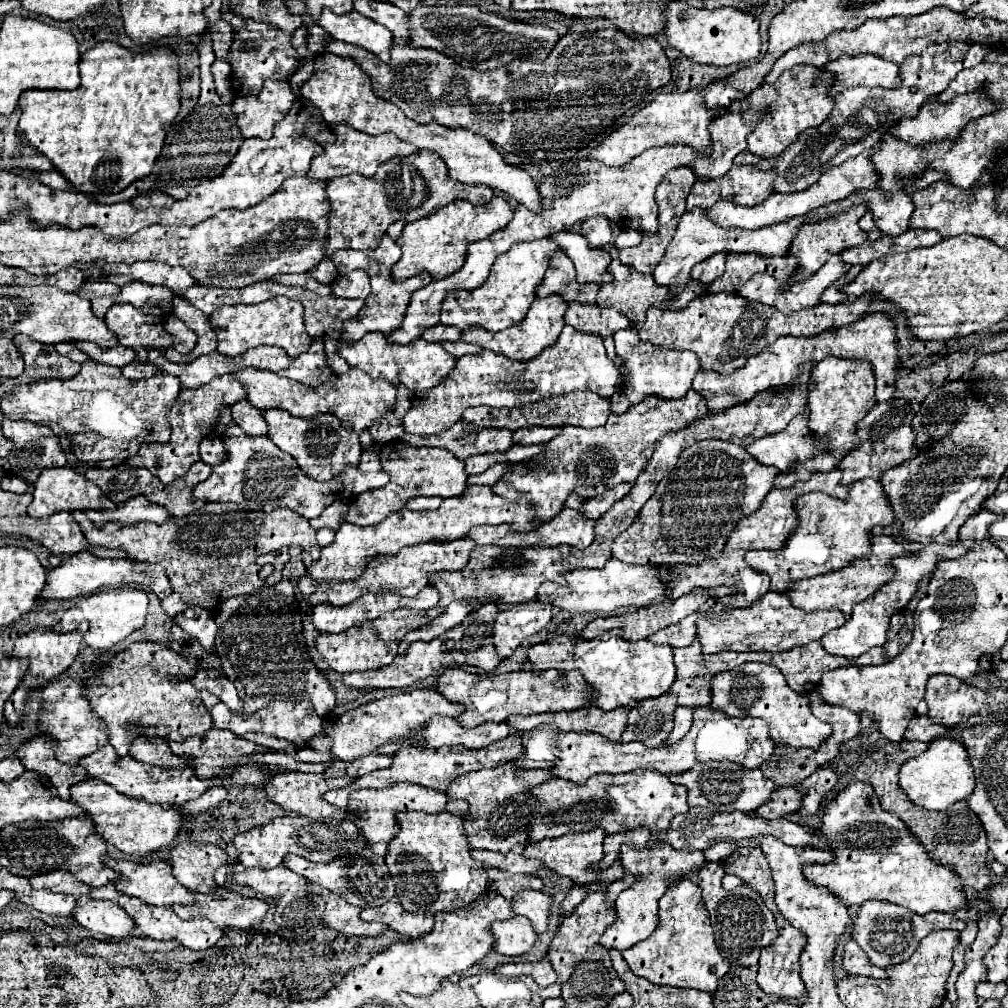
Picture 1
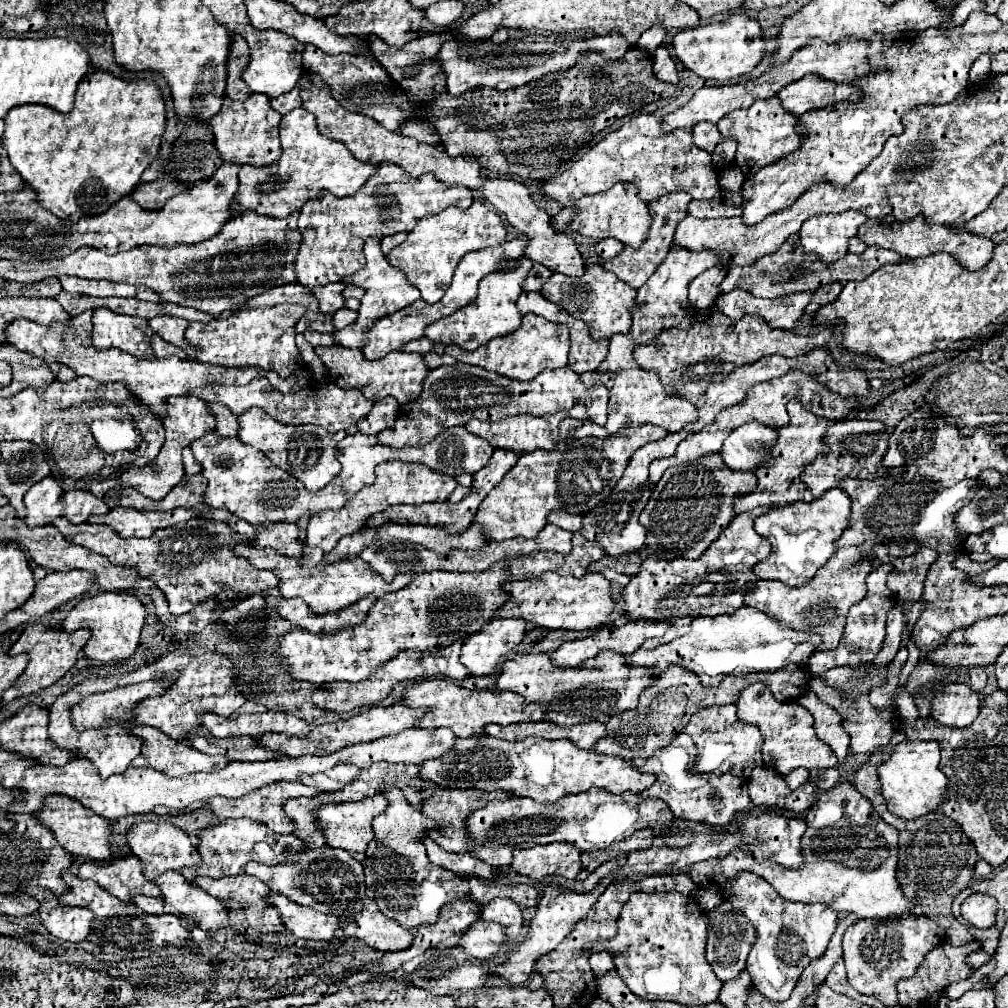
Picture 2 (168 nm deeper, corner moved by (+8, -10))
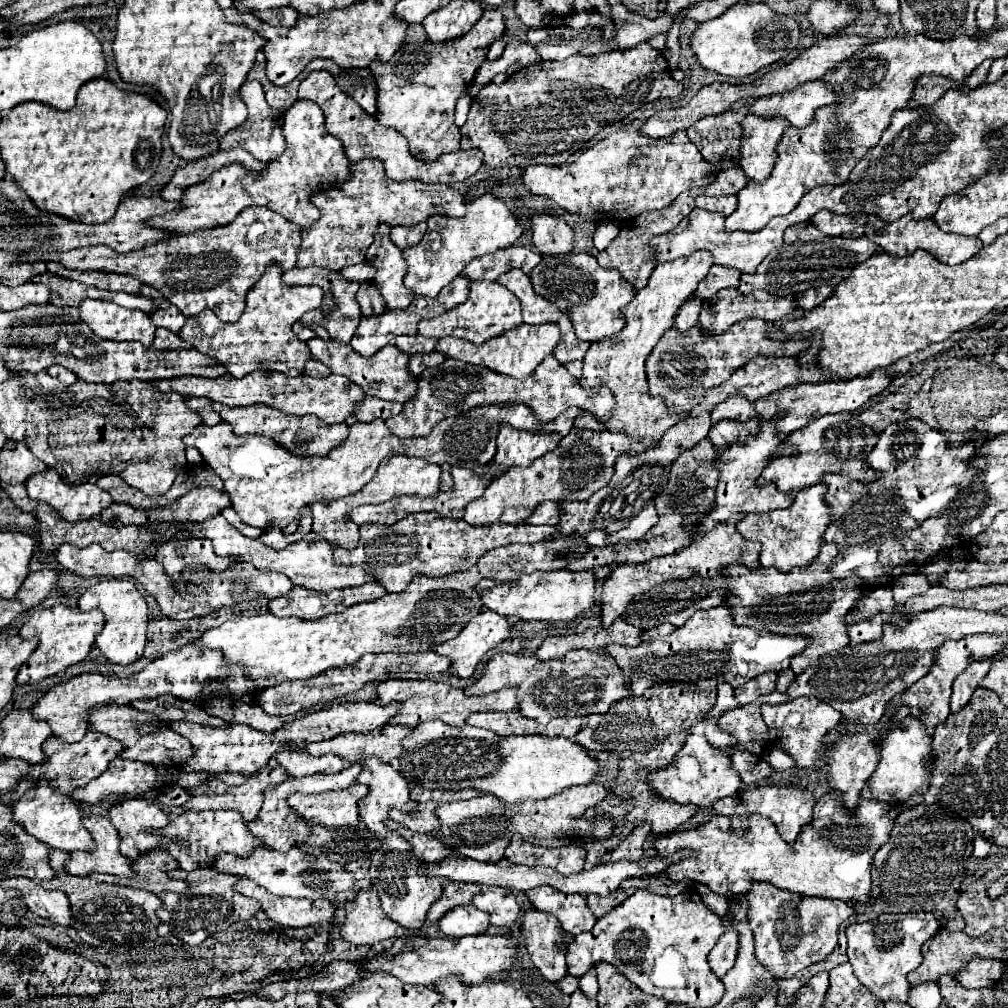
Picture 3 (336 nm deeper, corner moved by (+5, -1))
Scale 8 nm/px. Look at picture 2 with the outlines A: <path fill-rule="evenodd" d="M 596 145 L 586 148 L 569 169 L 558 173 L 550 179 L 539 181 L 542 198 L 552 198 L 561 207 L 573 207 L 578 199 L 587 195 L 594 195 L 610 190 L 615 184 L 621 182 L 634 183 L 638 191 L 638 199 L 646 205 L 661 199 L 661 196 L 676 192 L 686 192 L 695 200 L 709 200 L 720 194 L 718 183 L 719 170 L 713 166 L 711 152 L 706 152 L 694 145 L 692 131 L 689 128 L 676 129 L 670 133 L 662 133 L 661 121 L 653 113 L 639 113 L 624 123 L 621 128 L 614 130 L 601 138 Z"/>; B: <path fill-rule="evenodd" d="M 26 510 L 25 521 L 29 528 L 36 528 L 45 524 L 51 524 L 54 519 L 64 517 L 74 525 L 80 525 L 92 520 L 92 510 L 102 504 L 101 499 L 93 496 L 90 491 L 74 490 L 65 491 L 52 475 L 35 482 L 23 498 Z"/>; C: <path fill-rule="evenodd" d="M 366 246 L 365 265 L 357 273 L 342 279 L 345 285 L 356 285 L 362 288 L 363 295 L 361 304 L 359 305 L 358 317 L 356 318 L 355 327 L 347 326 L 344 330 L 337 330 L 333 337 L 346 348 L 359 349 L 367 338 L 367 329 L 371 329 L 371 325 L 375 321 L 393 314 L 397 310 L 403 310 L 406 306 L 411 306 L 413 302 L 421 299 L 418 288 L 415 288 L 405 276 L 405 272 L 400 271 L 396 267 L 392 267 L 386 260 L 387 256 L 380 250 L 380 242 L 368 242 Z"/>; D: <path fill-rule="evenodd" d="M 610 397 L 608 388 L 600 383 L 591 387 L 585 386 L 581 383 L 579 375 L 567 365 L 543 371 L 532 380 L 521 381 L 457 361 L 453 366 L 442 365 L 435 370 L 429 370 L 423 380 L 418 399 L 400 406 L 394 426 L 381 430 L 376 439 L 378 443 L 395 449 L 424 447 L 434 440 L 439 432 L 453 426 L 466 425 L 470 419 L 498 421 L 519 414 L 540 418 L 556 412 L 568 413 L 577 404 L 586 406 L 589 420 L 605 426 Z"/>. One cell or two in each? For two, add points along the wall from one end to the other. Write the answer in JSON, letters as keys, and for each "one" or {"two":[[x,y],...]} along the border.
{"A":"one","B":"one","C":"one","D":"one"}

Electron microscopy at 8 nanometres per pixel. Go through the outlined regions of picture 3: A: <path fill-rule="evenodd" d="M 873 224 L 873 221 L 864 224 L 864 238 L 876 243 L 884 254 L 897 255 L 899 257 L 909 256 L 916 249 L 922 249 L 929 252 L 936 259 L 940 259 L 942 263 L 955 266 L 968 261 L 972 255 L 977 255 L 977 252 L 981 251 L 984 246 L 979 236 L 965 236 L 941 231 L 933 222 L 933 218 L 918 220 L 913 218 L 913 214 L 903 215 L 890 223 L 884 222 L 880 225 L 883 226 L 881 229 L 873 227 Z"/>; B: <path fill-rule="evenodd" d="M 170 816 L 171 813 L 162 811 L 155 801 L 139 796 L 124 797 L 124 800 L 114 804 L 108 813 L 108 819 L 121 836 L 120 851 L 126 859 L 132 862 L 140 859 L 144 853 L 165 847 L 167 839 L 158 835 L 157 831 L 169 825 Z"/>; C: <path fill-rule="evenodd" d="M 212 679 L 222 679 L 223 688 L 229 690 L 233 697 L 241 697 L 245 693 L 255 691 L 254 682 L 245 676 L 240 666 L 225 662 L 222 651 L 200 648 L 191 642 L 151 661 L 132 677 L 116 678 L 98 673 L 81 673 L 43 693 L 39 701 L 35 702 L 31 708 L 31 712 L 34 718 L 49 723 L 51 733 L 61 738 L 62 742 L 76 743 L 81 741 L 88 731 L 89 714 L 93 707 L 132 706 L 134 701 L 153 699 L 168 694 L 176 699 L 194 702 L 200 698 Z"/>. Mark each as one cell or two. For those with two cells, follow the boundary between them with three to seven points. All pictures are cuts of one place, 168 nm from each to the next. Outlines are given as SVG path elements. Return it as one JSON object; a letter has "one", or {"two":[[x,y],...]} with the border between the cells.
{"A":"one","B":"one","C":"one"}

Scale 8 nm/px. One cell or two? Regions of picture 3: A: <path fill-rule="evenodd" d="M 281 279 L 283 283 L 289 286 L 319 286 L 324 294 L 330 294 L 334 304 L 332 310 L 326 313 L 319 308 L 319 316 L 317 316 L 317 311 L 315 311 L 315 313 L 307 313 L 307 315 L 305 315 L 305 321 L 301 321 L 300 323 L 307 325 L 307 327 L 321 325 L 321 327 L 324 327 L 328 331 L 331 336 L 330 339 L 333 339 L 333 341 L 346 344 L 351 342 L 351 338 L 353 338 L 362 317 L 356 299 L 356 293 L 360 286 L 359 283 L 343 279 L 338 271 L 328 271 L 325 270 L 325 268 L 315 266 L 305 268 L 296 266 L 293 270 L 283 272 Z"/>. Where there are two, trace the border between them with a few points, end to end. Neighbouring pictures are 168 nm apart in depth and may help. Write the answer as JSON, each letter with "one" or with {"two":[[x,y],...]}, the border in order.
{"A":"one"}

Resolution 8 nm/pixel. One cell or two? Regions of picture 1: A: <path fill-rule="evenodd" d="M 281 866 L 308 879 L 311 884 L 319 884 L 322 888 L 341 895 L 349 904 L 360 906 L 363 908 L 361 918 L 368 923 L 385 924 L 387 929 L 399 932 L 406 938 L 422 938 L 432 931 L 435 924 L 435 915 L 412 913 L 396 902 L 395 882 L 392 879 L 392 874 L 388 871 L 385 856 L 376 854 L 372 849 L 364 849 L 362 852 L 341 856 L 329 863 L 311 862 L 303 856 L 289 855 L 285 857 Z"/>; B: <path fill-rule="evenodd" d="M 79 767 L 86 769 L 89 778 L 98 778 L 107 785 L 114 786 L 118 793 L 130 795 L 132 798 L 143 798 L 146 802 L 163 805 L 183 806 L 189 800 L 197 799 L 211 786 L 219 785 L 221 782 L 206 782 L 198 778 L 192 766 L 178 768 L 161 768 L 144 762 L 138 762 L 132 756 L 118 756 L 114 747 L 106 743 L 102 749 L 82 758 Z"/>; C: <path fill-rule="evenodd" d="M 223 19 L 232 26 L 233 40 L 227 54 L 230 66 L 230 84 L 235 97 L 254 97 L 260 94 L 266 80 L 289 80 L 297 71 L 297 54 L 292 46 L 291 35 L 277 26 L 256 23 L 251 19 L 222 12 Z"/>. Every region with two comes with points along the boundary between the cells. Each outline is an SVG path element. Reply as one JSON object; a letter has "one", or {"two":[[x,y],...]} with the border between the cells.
{"A":{"two":[[395,900],[393,899],[382,905],[363,909]]},"B":"one","C":"one"}

